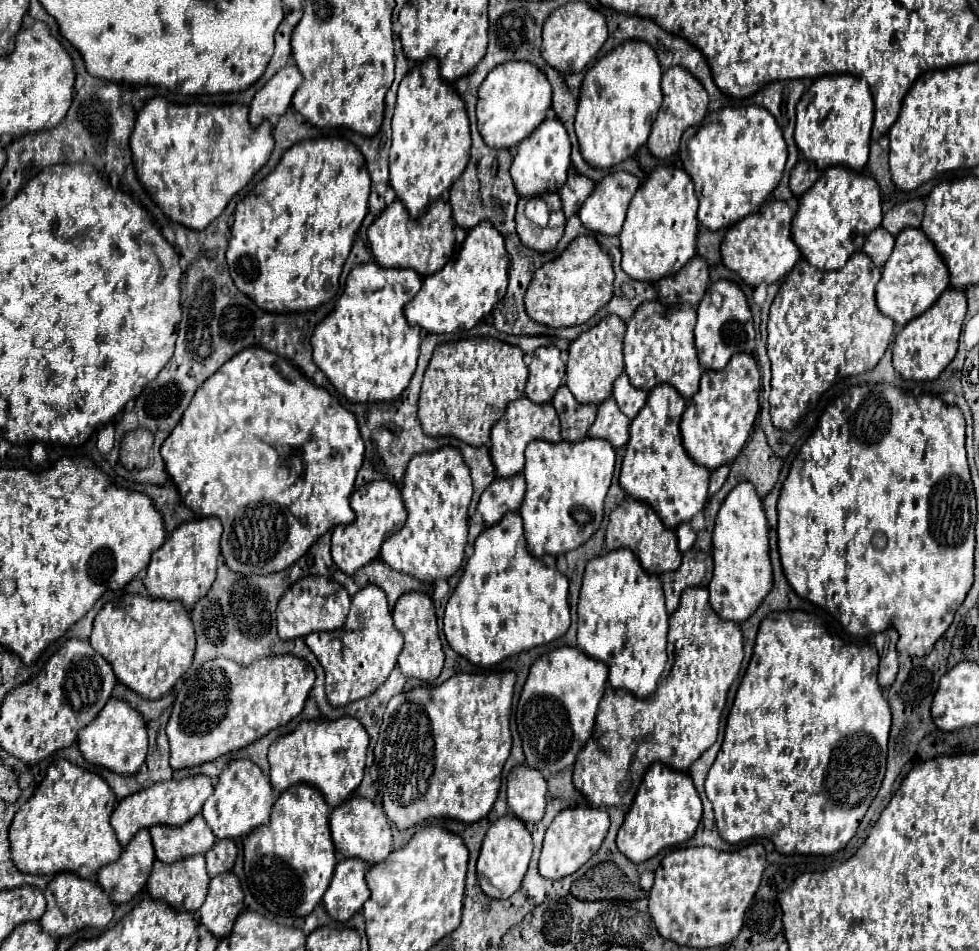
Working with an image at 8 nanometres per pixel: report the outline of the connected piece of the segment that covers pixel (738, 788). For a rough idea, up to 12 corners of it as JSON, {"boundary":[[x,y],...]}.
{"boundary":[[775,611],[705,779],[727,843],[831,855],[885,775],[873,645]]}

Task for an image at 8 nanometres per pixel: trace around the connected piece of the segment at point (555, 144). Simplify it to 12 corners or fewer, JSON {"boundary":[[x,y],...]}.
{"boundary":[[563,123],[521,141],[511,179],[521,197],[557,193],[571,165]]}

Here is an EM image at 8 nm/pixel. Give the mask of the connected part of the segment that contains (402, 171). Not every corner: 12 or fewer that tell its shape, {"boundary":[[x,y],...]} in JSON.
{"boundary":[[437,59],[399,85],[391,187],[409,215],[469,163],[469,119]]}

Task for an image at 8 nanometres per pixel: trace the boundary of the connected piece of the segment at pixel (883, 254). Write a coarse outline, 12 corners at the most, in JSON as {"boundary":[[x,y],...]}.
{"boundary":[[883,227],[867,235],[863,253],[877,267],[889,259],[893,235]]}

